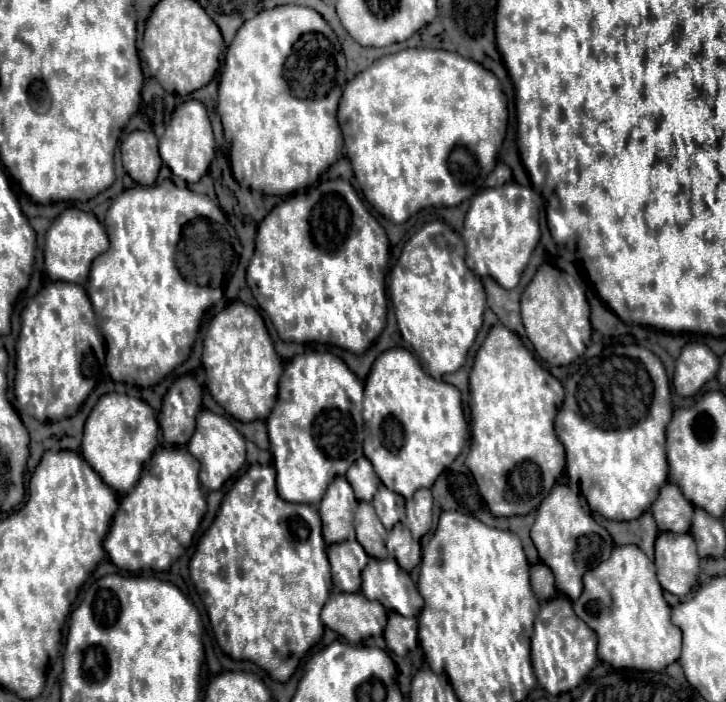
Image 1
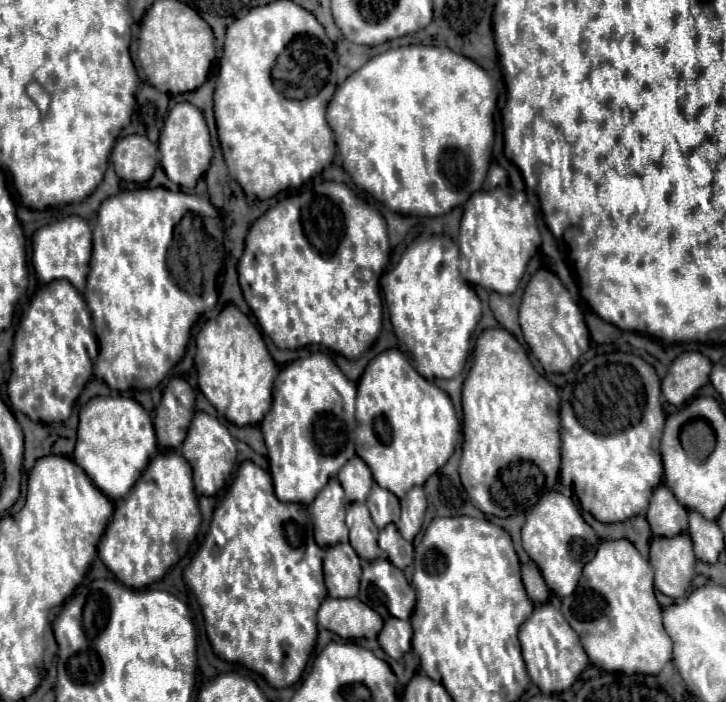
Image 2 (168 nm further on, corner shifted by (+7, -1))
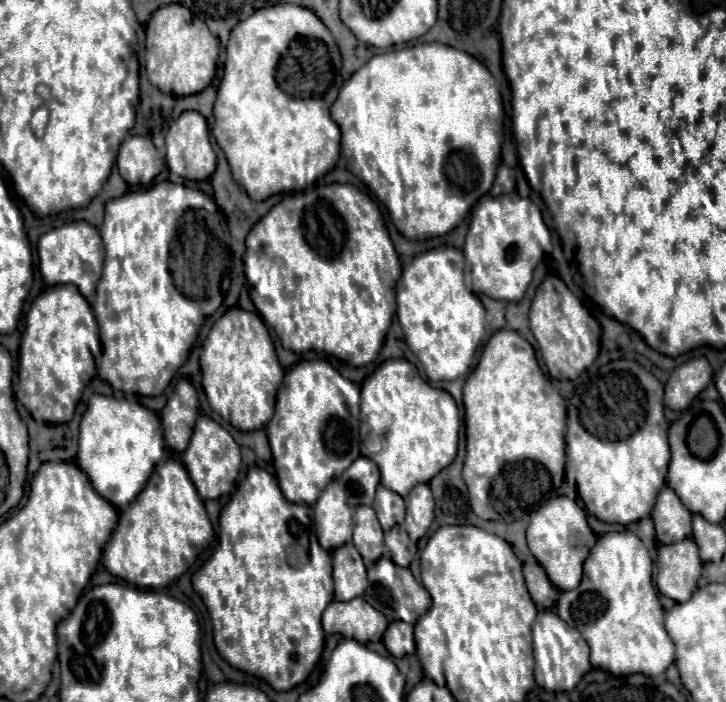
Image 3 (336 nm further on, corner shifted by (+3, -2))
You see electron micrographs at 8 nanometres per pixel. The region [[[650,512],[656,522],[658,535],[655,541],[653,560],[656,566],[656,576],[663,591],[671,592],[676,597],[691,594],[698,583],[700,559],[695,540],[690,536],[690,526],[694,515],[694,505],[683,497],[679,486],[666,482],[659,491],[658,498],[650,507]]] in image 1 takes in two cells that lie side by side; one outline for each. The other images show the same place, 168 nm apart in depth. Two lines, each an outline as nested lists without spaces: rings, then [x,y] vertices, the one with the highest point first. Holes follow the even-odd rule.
[[[666,482],[650,507],[659,532],[688,533],[694,505],[683,497],[679,486]]]
[[[659,532],[653,560],[656,576],[663,591],[676,597],[691,594],[698,583],[700,559],[690,533]]]

